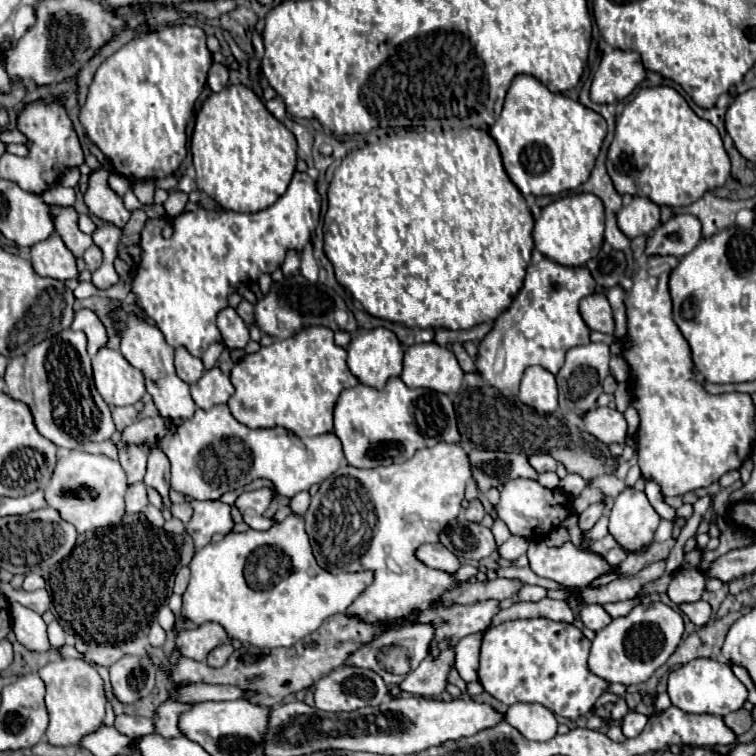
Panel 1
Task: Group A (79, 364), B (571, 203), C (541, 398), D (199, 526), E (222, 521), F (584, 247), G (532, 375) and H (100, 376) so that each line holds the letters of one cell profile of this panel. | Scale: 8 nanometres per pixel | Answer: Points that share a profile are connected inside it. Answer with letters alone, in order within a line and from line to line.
A
B F
C G
D E
H

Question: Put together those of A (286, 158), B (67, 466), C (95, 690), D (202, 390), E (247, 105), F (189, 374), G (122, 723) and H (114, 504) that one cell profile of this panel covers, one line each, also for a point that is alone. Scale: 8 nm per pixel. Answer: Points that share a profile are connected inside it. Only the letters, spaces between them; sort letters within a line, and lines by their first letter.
A E
B H
C
D
F
G

